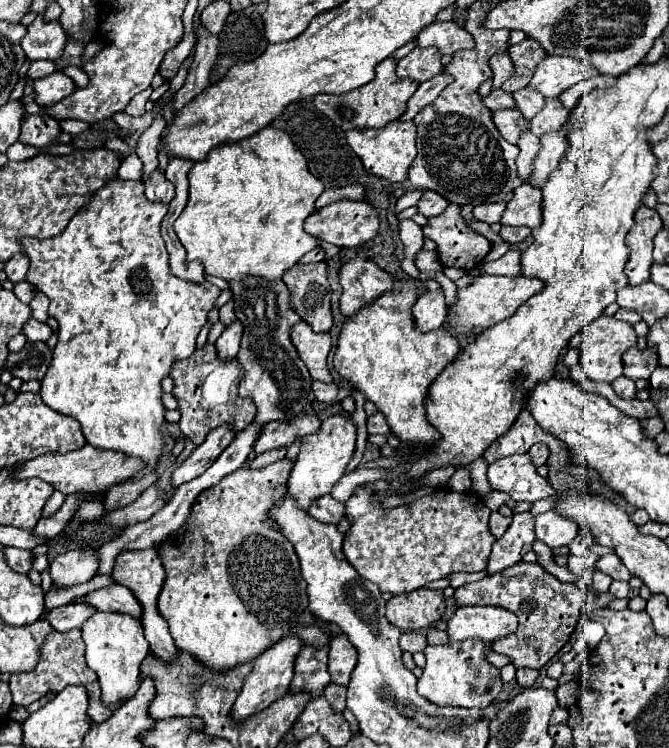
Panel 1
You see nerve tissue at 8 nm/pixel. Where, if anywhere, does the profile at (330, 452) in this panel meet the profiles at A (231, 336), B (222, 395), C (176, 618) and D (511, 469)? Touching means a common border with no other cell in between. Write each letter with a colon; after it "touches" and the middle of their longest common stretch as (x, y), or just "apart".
A: apart
B: apart
C: touches (288, 476)
D: apart

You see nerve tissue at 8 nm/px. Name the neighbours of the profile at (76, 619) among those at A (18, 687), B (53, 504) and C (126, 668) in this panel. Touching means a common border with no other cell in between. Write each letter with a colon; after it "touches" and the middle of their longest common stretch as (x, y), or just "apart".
A: touches (67, 630)
B: apart
C: touches (87, 618)

